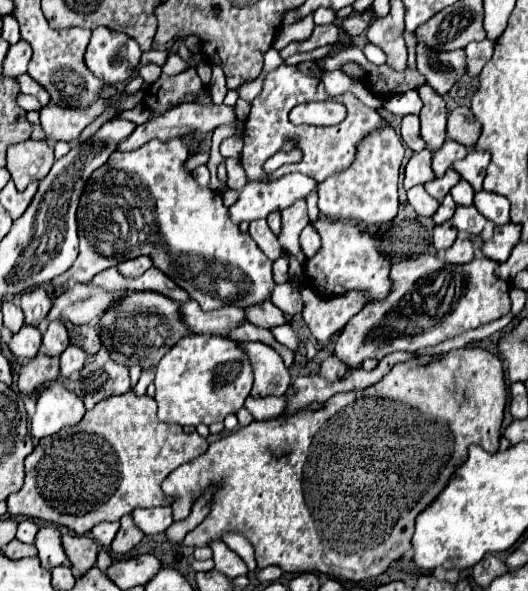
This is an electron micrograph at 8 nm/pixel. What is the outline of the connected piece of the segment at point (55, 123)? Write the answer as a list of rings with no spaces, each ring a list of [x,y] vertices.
[[[97,99],[87,109],[71,109],[59,105],[47,105],[41,109],[41,127],[47,133],[49,141],[67,141],[73,143],[79,139],[81,131],[101,115],[105,101]]]

